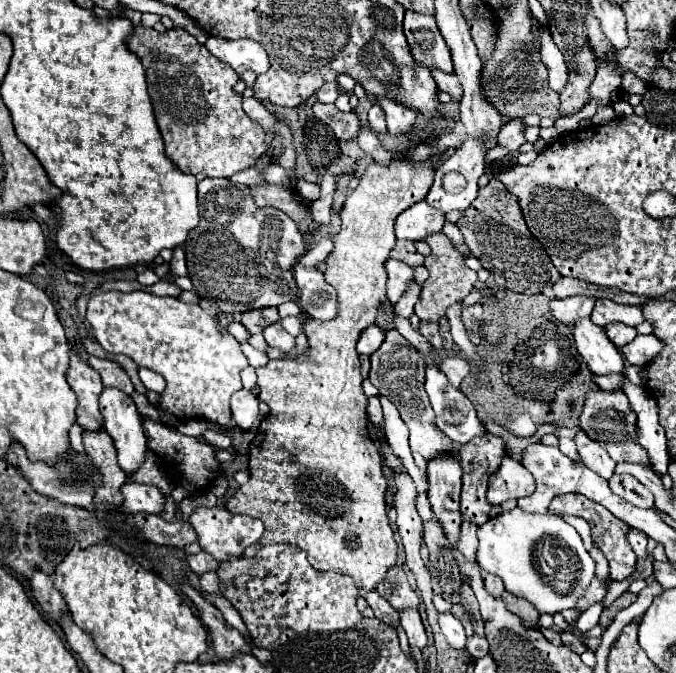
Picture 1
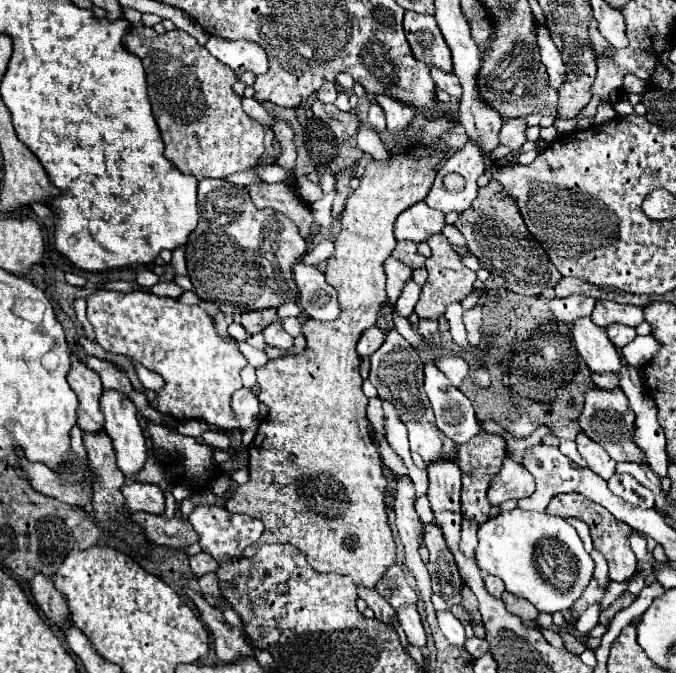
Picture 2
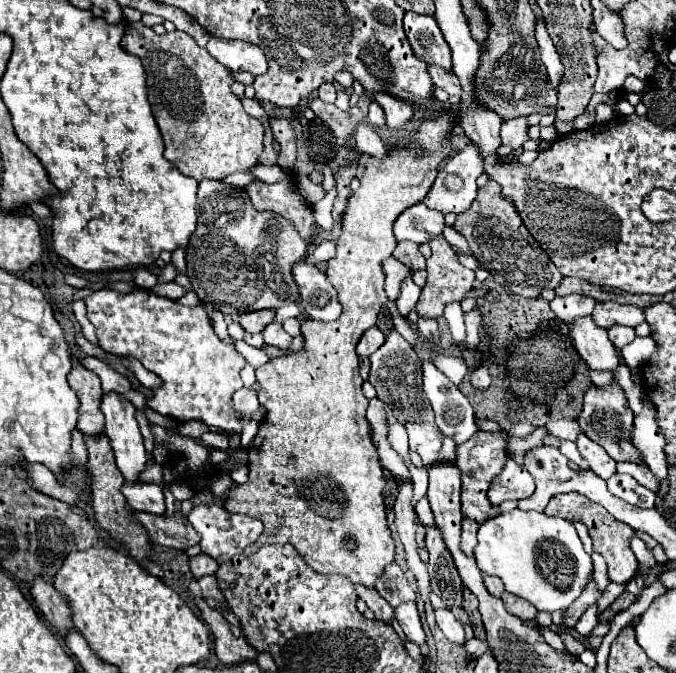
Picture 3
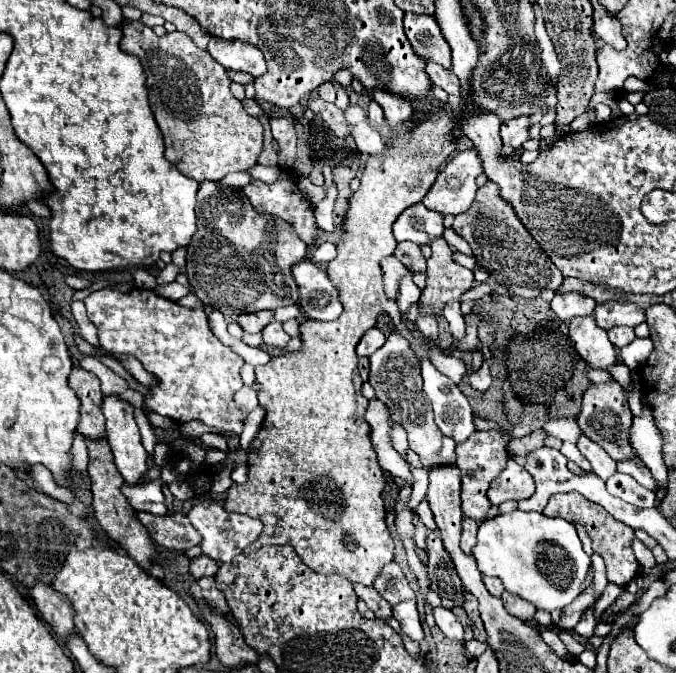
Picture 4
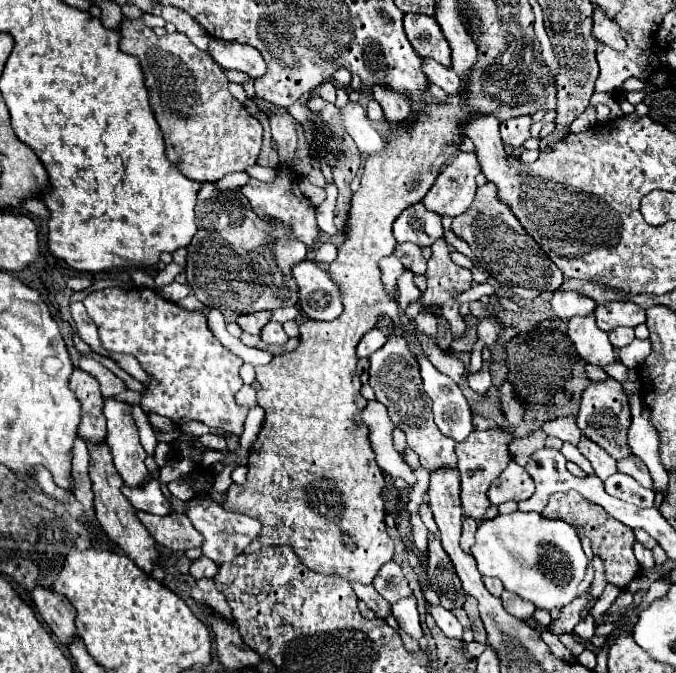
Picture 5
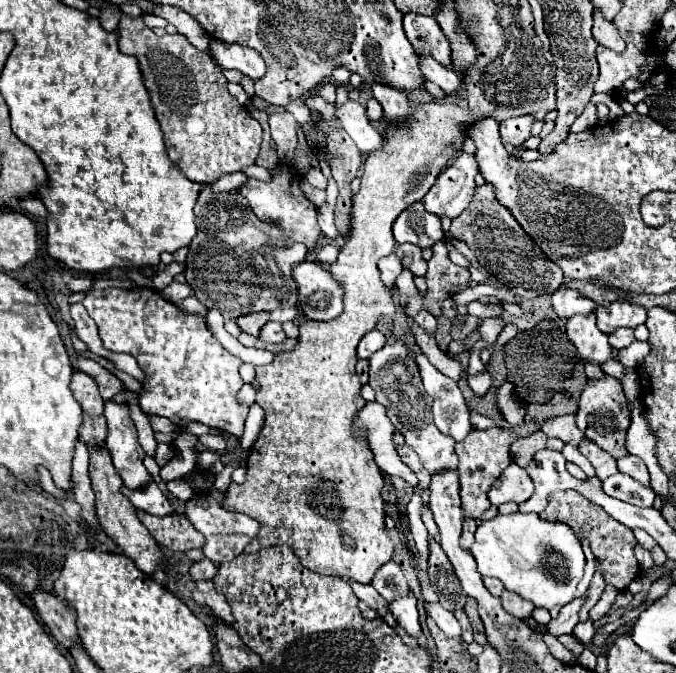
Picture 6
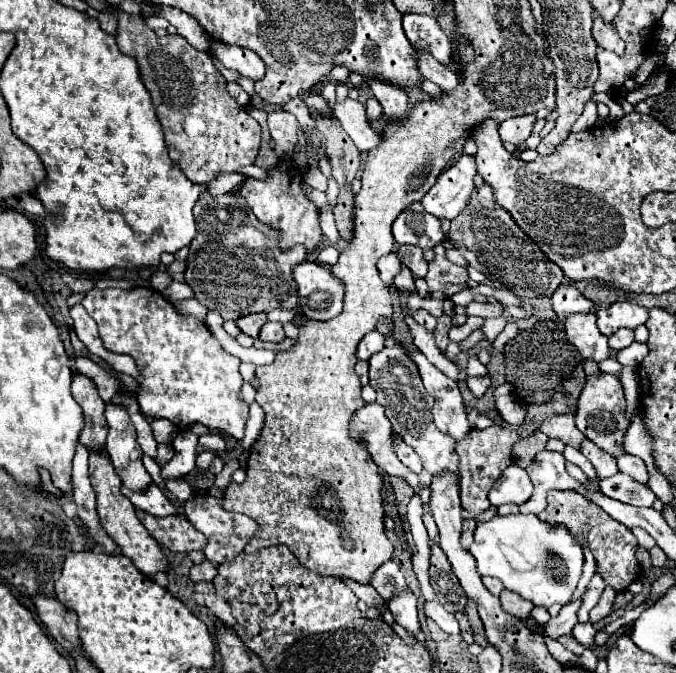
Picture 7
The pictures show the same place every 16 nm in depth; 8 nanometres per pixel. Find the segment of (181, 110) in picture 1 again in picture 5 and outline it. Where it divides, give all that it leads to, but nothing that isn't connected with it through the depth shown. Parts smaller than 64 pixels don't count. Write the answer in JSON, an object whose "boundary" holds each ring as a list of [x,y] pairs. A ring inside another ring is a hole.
{"boundary":[[[122,16],[122,22],[120,22],[120,50],[140,60],[140,66],[144,72],[144,84],[150,92],[150,104],[164,132],[168,160],[174,162],[184,176],[196,182],[216,182],[224,174],[240,172],[256,164],[256,158],[262,146],[262,126],[228,92],[228,78],[224,76],[222,66],[208,52],[198,50],[180,32],[156,36],[148,26],[144,26],[142,18],[130,20],[126,16]]]}

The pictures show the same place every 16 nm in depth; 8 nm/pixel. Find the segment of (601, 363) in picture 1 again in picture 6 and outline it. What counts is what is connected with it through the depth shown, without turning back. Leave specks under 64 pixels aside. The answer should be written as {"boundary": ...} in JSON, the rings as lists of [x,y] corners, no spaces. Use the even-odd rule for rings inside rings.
{"boundary":[[[594,312],[586,316],[570,316],[566,320],[566,334],[568,334],[568,340],[578,348],[584,360],[602,364],[612,358],[608,336],[598,330]]]}

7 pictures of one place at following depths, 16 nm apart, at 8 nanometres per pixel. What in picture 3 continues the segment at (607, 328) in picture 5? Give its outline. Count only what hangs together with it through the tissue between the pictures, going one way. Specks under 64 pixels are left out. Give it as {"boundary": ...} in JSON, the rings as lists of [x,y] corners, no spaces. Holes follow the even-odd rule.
{"boundary":[[[598,302],[594,312],[592,312],[594,322],[600,328],[610,328],[614,324],[620,326],[632,326],[636,328],[638,324],[644,322],[644,310],[634,306],[634,304],[618,304],[618,302]]]}

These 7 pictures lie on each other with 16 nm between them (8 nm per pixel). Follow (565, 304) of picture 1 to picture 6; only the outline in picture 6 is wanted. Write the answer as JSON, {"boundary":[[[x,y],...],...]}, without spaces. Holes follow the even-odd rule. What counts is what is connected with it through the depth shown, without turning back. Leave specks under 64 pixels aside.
{"boundary":[[[564,284],[552,294],[552,308],[558,314],[558,318],[566,320],[574,314],[590,314],[596,304],[588,298],[584,298],[574,288],[564,288]]]}

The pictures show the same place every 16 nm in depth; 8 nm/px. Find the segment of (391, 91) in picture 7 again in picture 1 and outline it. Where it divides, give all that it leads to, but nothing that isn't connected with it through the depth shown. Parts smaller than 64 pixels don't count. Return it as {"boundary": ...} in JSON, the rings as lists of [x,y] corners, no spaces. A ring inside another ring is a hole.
{"boundary":[[[380,96],[378,98],[378,104],[382,106],[382,110],[386,112],[386,122],[388,122],[388,132],[394,134],[394,136],[402,136],[402,134],[408,134],[408,130],[412,128],[414,124],[414,118],[416,118],[416,112],[412,108],[406,108],[390,98],[384,98]]]}

